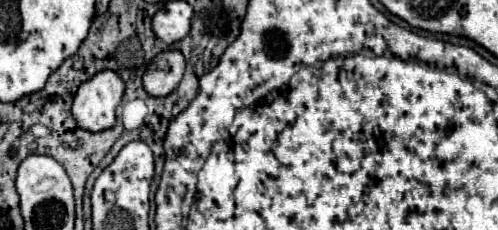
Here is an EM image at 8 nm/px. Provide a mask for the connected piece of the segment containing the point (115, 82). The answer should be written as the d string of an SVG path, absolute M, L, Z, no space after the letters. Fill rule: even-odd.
M100 71L96 73L90 81L84 81L76 95L74 95L74 105L72 105L72 115L78 121L78 125L86 131L104 131L110 129L116 121L116 107L122 101L124 95L124 83L118 73L114 71Z

